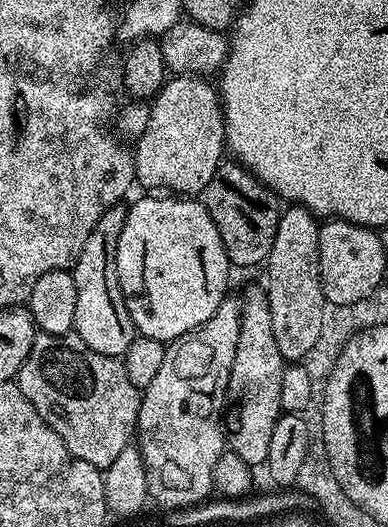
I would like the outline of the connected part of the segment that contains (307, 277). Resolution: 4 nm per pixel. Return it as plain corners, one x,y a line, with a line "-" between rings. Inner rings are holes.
300,204
285,207
278,218
274,246
270,246
266,261
266,291
274,342
278,342
278,350
288,362
300,362
307,358
310,350
314,350
314,342
317,341
321,330
322,312
326,301
318,258
319,233
320,224
310,210

